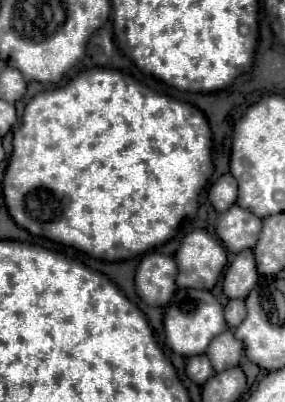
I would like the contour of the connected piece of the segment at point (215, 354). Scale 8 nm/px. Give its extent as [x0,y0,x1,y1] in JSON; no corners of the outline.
[206,329,242,371]

